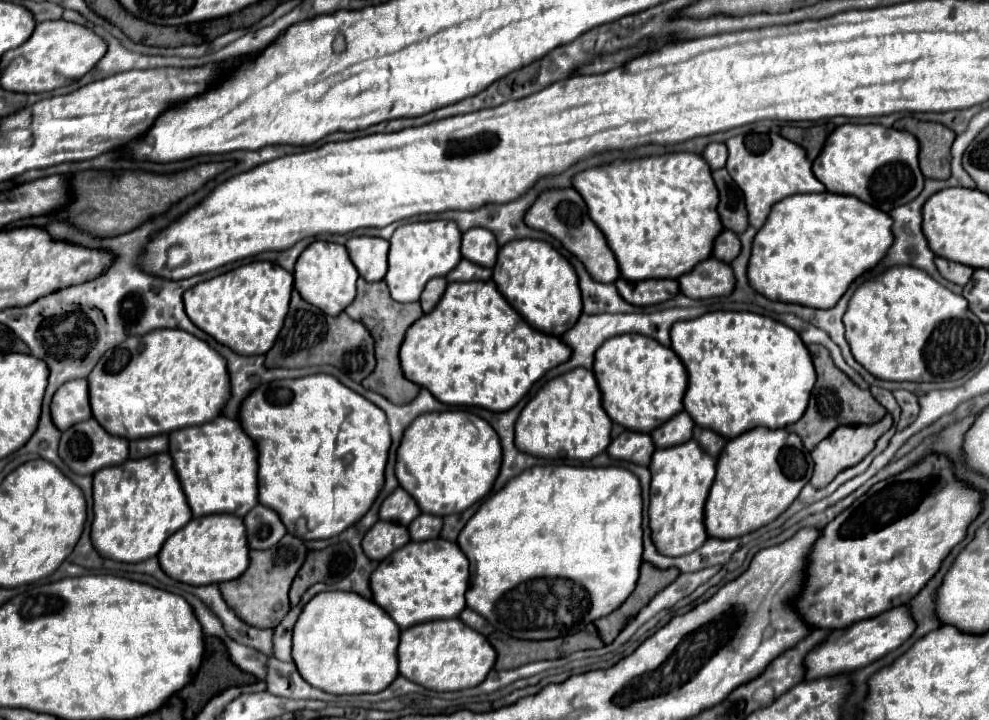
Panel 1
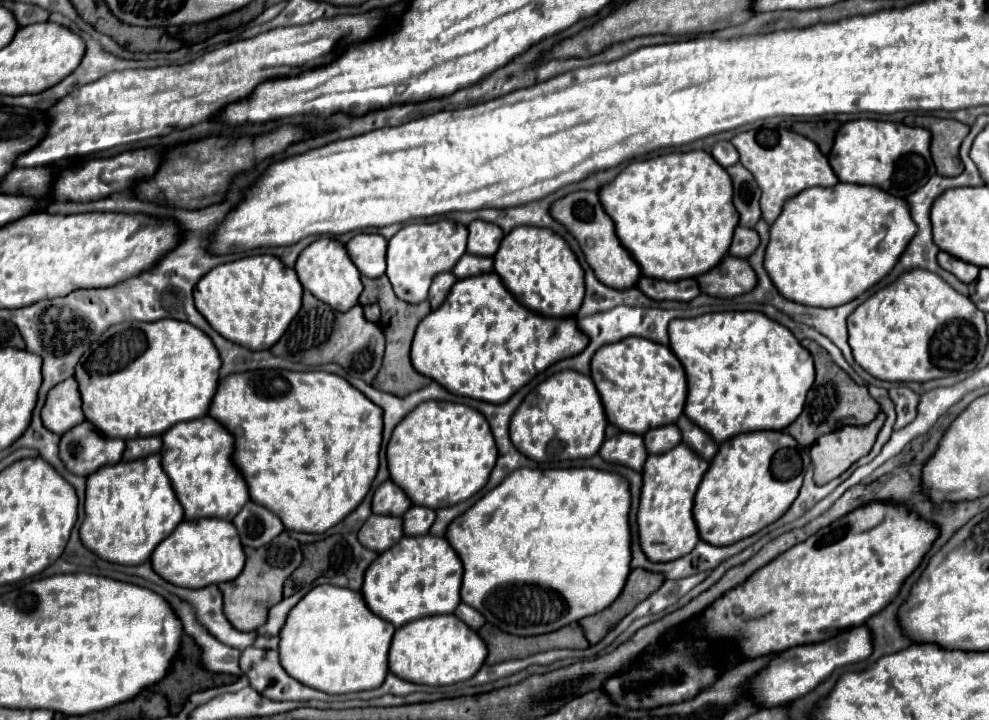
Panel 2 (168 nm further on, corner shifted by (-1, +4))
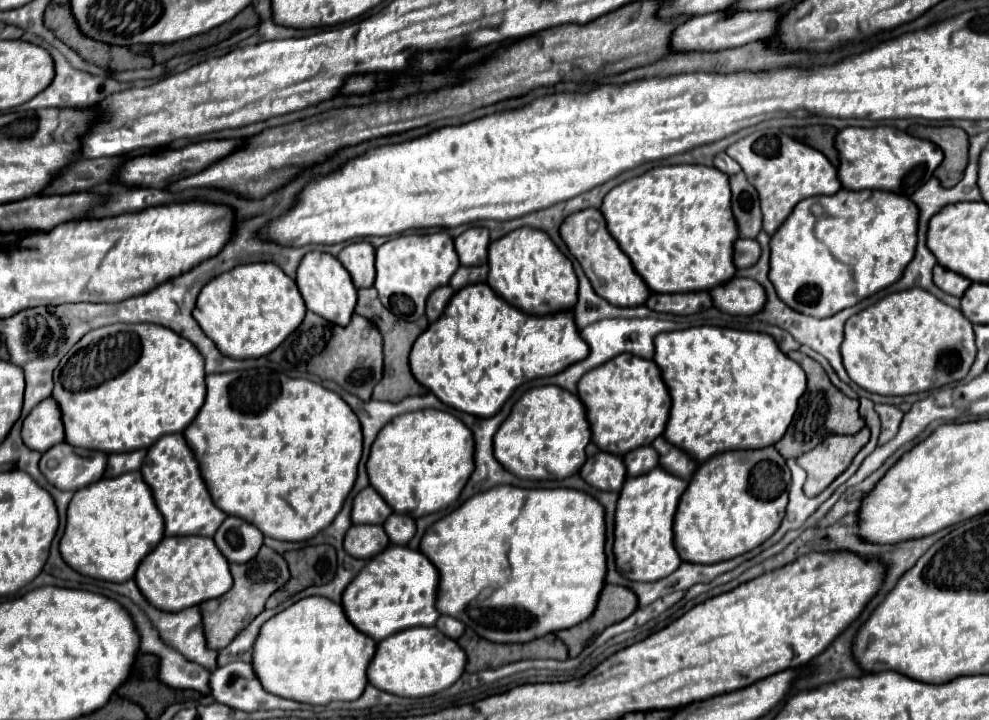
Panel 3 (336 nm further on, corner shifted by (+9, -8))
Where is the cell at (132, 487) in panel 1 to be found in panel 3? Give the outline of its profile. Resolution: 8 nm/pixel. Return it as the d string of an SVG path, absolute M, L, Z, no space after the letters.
M141 472L101 478L75 492L67 510L67 528L59 550L63 560L83 576L109 582L127 582L139 562L163 538L165 522Z

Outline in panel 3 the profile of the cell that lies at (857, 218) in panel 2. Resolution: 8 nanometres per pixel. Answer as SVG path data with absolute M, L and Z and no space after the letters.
M839 190L833 196L813 196L801 200L771 236L769 280L775 286L777 296L789 308L813 318L829 318L901 278L905 266L913 258L915 244L917 206L913 206L909 198L899 198L897 194L879 190Z

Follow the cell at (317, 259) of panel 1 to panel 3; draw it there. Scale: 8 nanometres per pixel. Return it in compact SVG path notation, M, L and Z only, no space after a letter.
M309 252L303 256L303 260L299 262L297 268L297 278L295 278L299 292L307 304L307 308L319 316L323 316L325 320L345 326L351 320L353 308L357 304L357 290L351 282L349 272L341 266L341 262L331 256L331 254L323 254L323 252Z

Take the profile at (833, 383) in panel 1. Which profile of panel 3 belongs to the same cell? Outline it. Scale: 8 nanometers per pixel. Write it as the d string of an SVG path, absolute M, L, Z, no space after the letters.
M789 352L789 358L793 358L795 362L799 362L801 368L805 370L805 374L807 374L807 390L801 396L797 414L795 414L789 430L775 444L777 452L783 458L799 458L801 454L813 450L829 434L857 434L865 426L865 420L857 412L859 402L853 400L853 398L849 398L849 396L845 396L841 390L837 390L831 384L831 380L825 374L825 370L815 360L811 360L809 356L801 354L801 352Z

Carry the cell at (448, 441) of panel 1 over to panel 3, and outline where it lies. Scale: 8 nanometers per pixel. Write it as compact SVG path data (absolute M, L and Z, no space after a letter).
M441 410L409 412L393 418L393 422L385 426L385 430L381 430L381 434L377 436L377 442L373 444L371 456L367 460L369 482L385 498L385 502L389 502L393 512L409 514L411 518L421 518L445 510L459 498L473 472L473 450L475 442L471 430L453 414Z

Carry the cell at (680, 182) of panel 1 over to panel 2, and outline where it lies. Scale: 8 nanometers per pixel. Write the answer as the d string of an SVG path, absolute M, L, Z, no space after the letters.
M673 152L649 160L631 162L613 182L599 192L601 204L615 222L621 244L631 252L641 272L649 278L677 281L697 278L713 270L729 252L733 230L739 222L739 212L733 206L731 176L709 152Z

